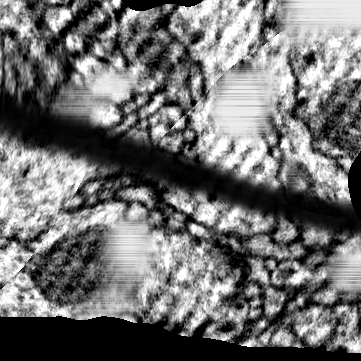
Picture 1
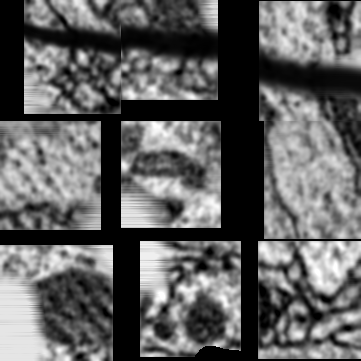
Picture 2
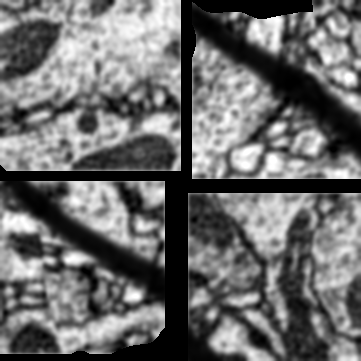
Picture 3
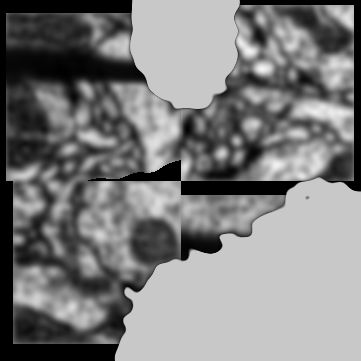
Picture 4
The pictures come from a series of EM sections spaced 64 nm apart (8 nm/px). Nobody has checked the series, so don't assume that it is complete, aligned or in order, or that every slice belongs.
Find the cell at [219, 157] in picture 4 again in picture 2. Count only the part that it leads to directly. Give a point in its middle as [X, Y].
[86, 96]

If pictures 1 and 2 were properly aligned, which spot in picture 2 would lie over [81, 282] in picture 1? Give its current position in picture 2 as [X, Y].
[85, 324]

